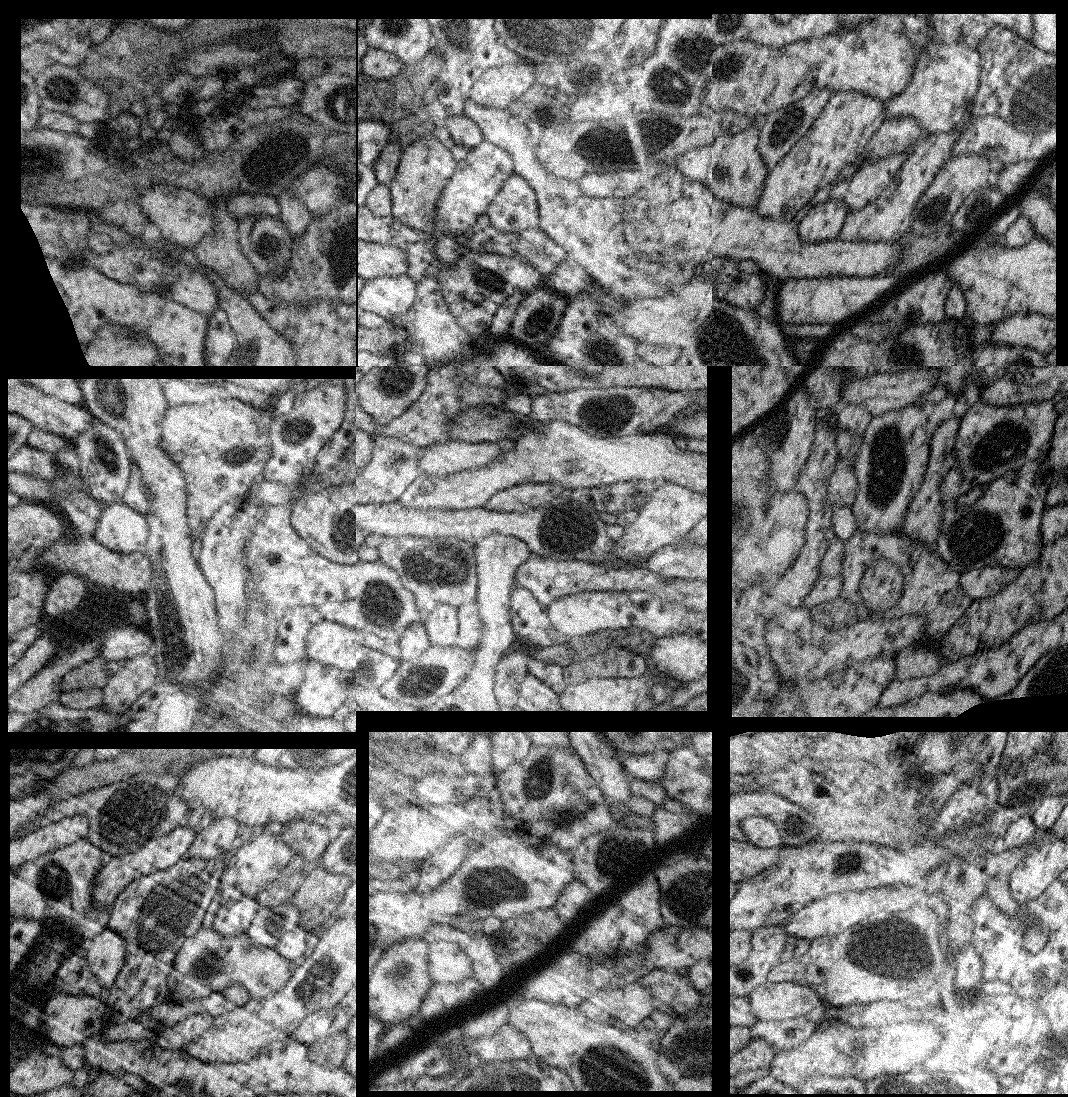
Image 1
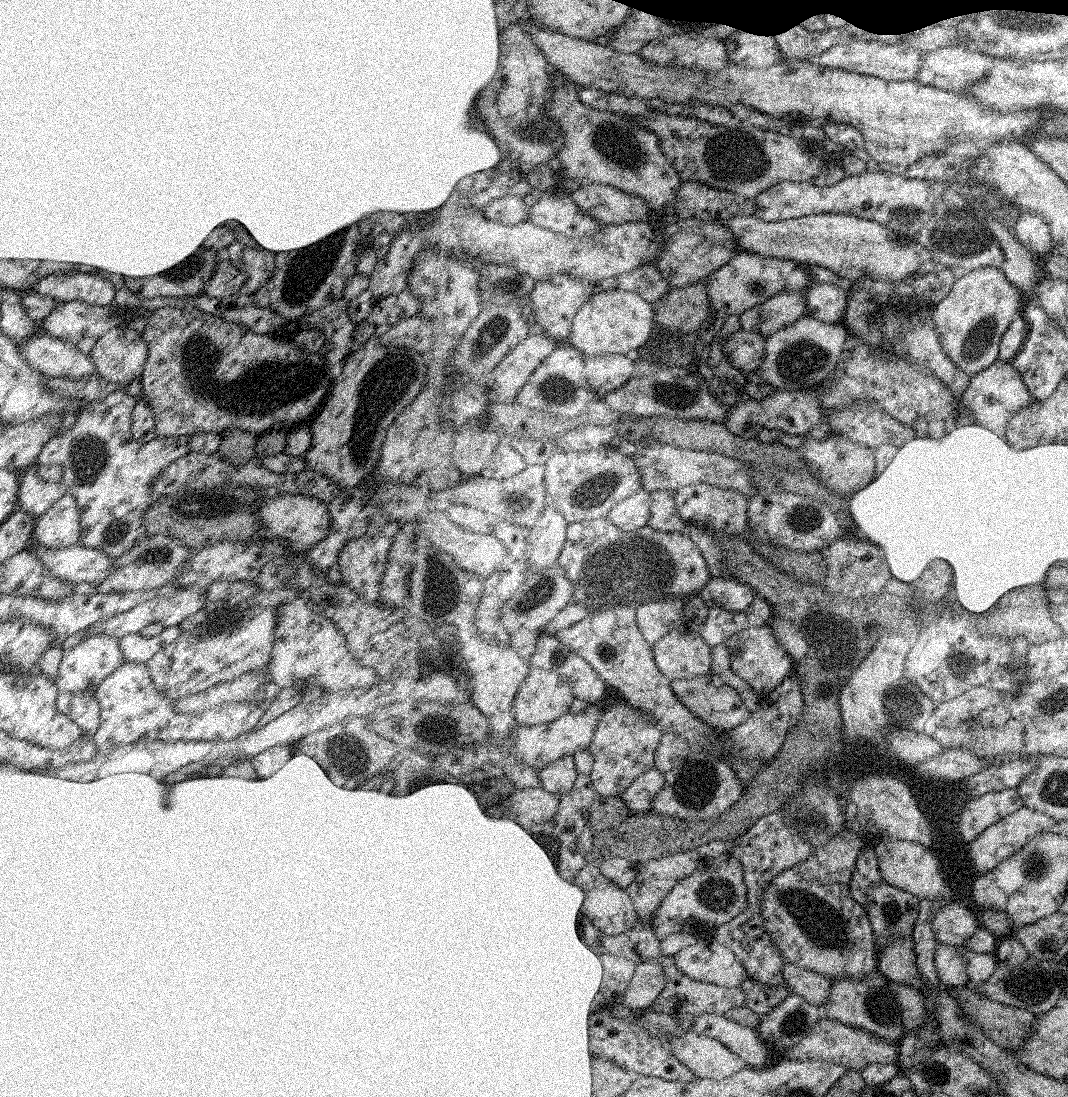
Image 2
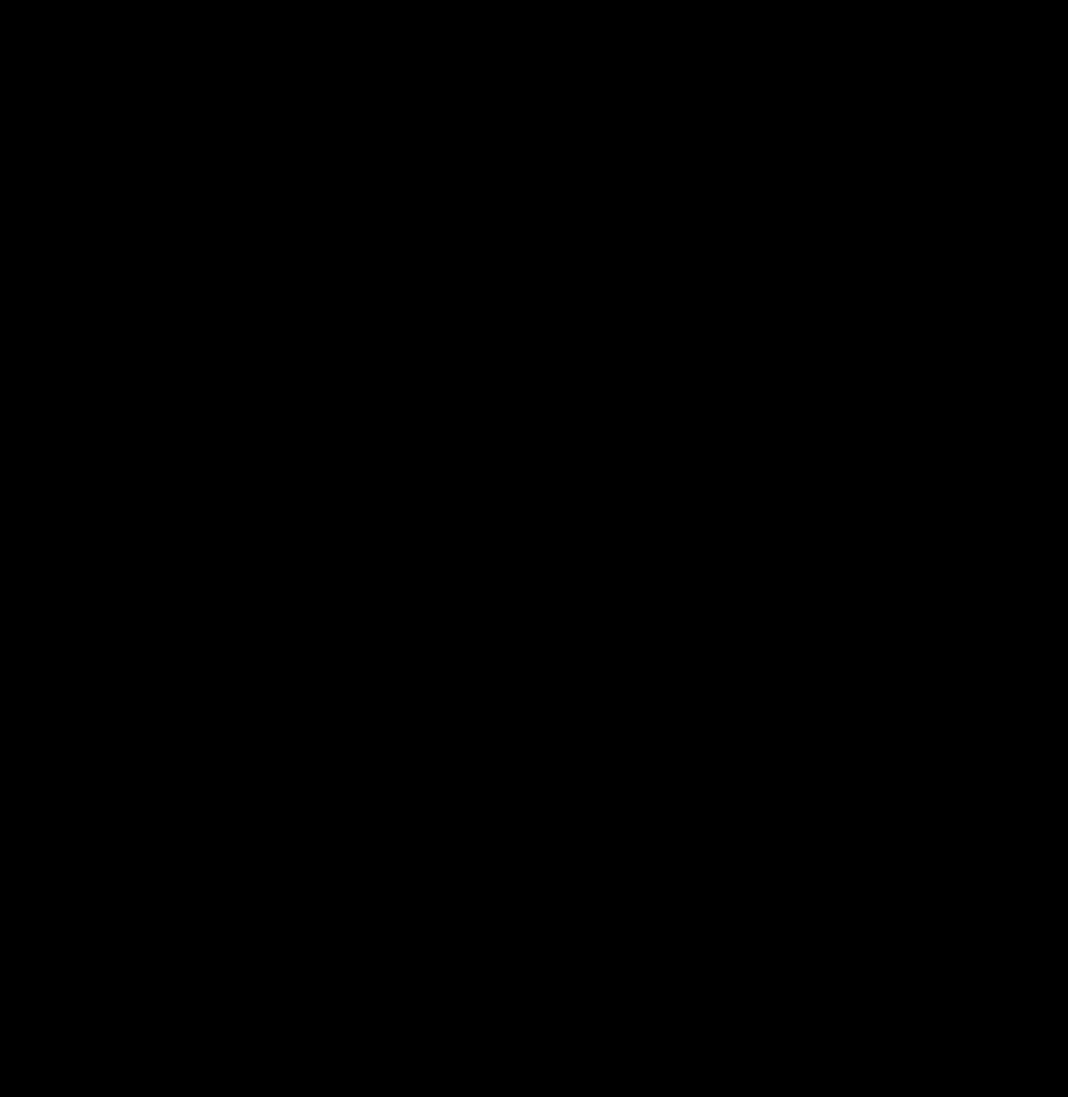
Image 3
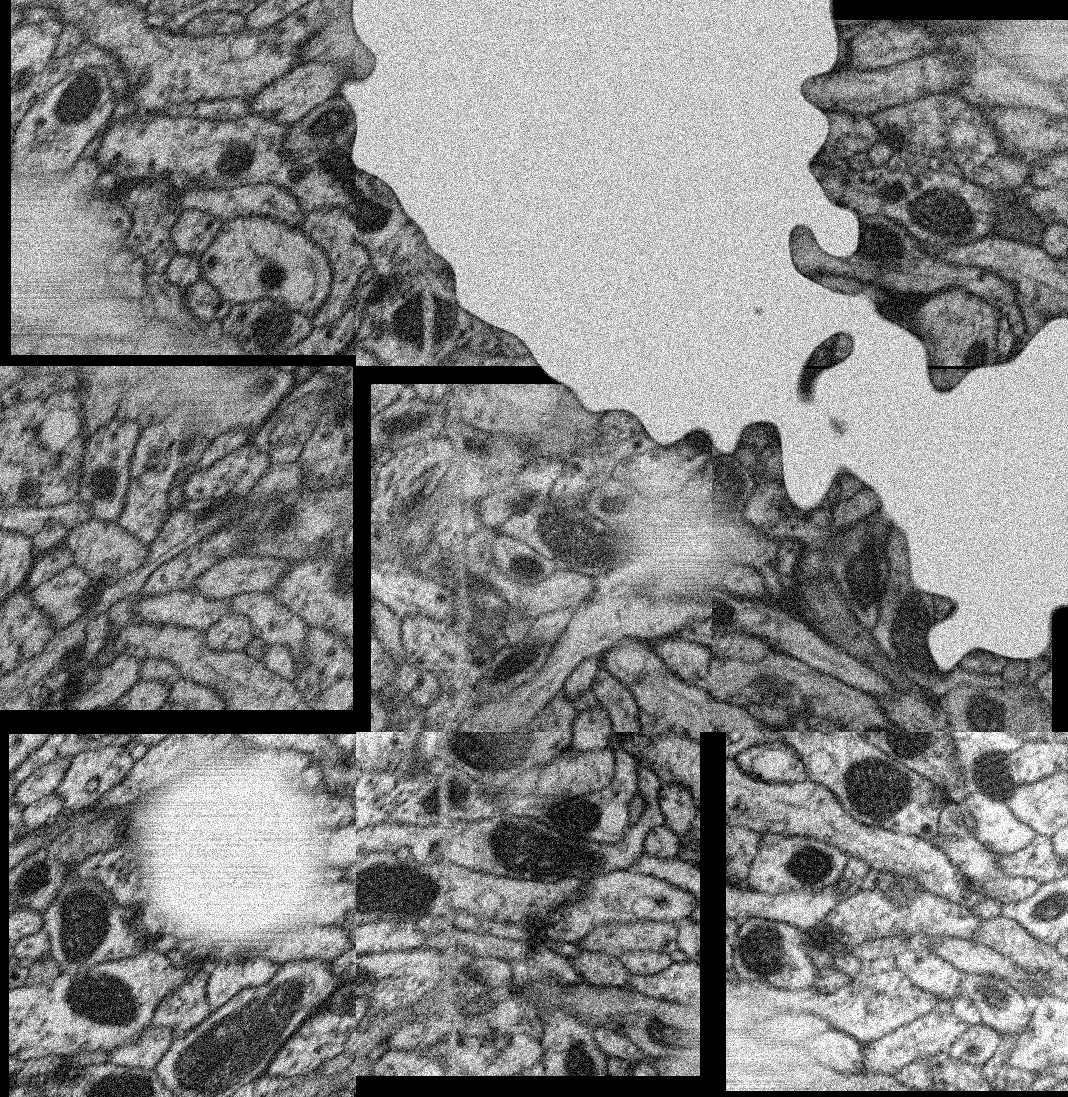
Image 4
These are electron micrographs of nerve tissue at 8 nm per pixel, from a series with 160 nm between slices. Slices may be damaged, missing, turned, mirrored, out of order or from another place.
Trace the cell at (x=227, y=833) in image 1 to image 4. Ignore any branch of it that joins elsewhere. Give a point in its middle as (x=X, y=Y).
(x=144, y=1051)

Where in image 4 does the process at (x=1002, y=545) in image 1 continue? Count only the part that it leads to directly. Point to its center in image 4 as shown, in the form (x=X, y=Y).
(x=250, y=259)

